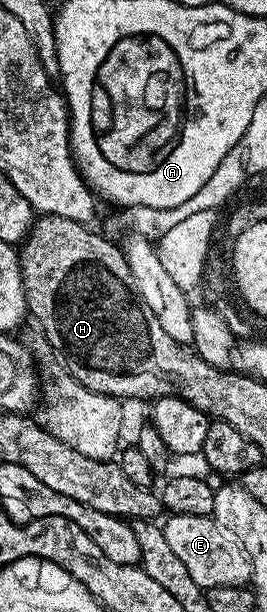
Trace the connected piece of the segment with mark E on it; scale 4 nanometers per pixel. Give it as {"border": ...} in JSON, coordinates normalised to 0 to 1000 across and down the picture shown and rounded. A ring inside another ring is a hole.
{"border":[[[685,840],[637,842],[629,848],[610,856],[625,887],[753,961],[831,961],[865,951],[918,951],[936,946],[940,930],[918,894],[888,884],[880,873],[865,873],[865,866],[820,859],[794,843]]]}

